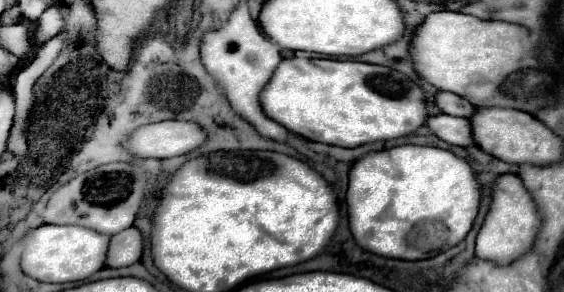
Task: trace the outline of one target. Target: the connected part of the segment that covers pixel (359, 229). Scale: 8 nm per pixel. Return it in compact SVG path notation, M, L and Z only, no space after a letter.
M395 146L361 156L349 172L349 226L355 242L379 256L423 260L457 246L473 228L481 186L463 158L433 146Z

